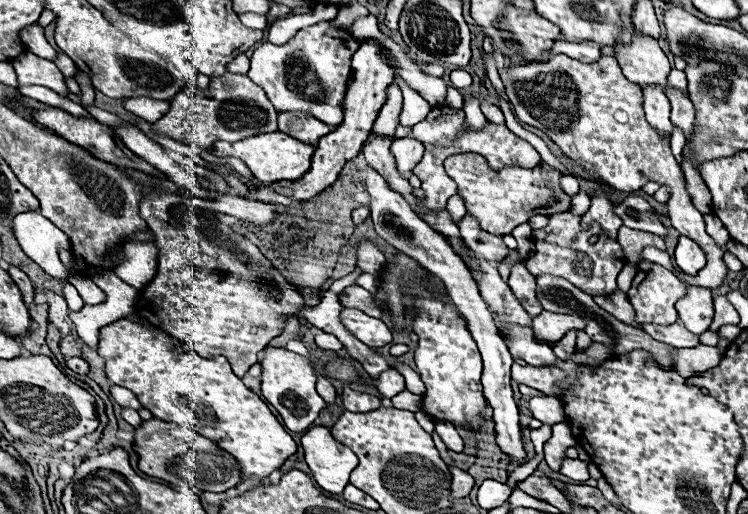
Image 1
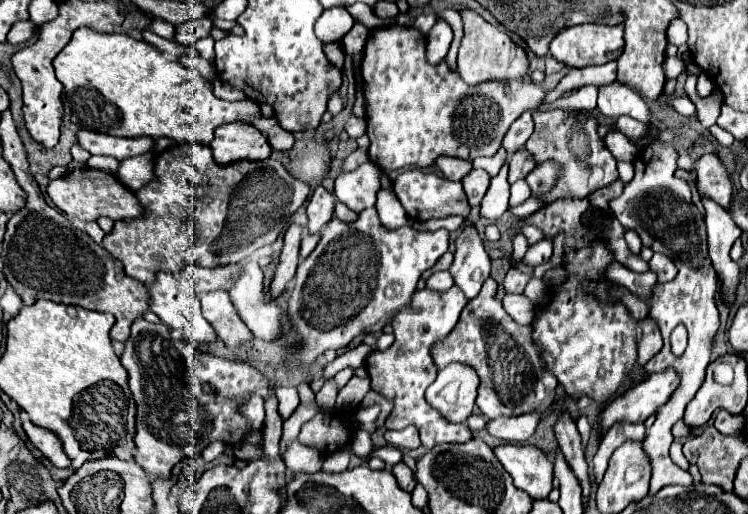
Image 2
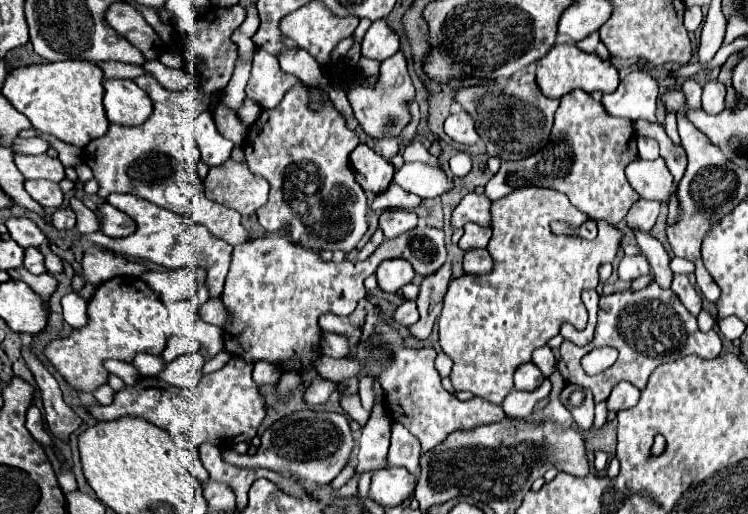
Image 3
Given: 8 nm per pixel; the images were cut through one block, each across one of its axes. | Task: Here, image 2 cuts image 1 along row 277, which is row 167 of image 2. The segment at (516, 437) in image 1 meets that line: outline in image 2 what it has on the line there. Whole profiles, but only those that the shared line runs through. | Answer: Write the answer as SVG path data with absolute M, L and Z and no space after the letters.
M440 156L436 162L438 170L442 172L444 178L448 180L462 180L470 170L472 170L472 164L466 162L466 160L460 160L460 158L448 158L448 156Z

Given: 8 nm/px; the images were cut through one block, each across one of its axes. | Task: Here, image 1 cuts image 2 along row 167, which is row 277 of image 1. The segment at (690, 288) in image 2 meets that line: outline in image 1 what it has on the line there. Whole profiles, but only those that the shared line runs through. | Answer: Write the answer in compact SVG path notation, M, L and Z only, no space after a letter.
M644 262L638 264L638 272L632 280L632 288L628 290L628 298L636 310L636 320L640 324L674 324L678 322L678 314L674 304L686 296L686 286L672 274L668 272L664 266L660 264L652 264L652 262Z

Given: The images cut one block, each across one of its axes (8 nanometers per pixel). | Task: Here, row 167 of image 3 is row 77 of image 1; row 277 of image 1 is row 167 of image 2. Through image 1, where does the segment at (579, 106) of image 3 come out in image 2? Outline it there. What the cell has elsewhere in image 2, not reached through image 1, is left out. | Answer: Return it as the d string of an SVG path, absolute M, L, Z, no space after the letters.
M704 154L696 162L692 162L696 176L698 176L698 190L700 194L712 198L720 206L728 208L732 198L732 178L722 160L716 154Z

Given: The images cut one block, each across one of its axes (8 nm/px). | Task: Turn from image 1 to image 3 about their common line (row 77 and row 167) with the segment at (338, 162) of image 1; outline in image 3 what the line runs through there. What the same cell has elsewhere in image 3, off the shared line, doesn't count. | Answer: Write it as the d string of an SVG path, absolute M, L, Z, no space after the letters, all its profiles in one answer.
M366 144L356 146L356 150L350 154L350 162L352 162L354 178L364 188L364 192L380 194L392 182L394 166Z

